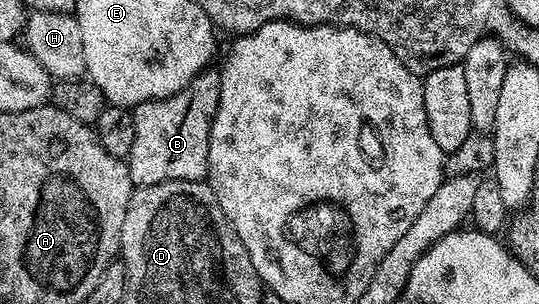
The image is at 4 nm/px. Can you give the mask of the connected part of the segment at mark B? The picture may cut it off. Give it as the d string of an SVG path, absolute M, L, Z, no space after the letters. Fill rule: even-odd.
M207 67L197 73L176 95L133 106L136 140L128 158L135 186L159 185L169 181L201 181L208 173L208 143L220 103L221 72Z

